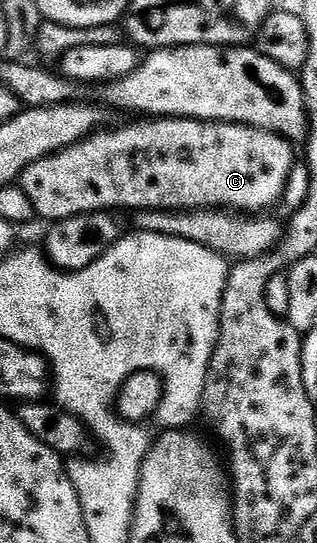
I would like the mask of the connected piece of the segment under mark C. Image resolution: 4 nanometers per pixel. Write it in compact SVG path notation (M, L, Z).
M140 117L135 120L137 123L128 123L125 127L116 127L113 131L101 129L94 135L83 139L81 143L70 145L42 161L34 161L24 170L19 177L18 186L34 201L34 209L37 216L42 220L55 221L57 219L69 219L75 215L88 215L92 211L115 212L116 207L129 207L129 212L138 211L207 211L209 209L231 209L236 213L264 213L267 207L272 207L281 202L284 198L287 179L298 163L298 155L294 152L293 144L289 143L281 135L275 135L269 131L263 131L257 127L248 127L245 123L206 123L202 119L166 119L163 117Z

